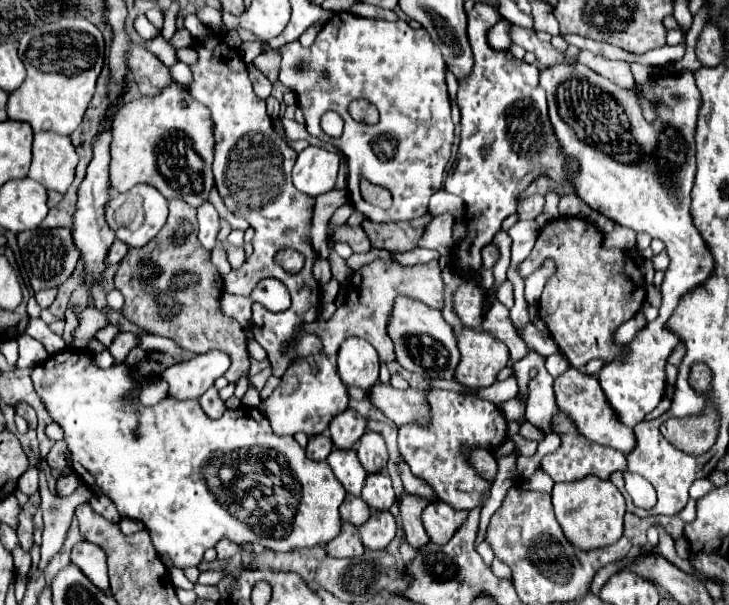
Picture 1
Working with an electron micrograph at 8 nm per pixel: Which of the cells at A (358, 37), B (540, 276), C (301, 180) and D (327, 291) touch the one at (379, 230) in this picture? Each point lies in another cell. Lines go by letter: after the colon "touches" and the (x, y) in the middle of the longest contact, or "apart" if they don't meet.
A: touches (388, 222)
B: apart
C: apart
D: apart

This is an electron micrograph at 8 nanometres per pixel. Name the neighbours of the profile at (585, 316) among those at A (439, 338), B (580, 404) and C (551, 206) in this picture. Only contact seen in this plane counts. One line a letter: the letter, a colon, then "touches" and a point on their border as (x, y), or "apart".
A: apart
B: touches (575, 368)
C: touches (550, 221)

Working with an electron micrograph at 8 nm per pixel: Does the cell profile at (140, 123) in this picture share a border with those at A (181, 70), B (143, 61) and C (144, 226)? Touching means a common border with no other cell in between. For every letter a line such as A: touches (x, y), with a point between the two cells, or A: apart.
A: touches (180, 84)
B: touches (155, 94)
C: touches (144, 183)

